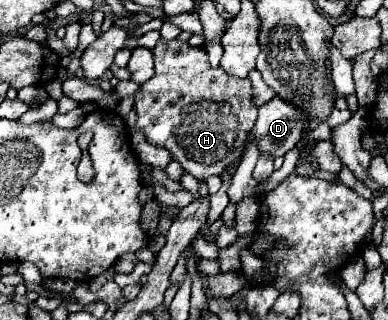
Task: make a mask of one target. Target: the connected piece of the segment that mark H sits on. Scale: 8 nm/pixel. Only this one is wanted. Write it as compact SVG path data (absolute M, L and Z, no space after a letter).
M159 40L153 48L155 56L155 76L147 80L139 92L135 92L135 110L137 110L137 128L143 130L147 142L163 146L173 152L173 158L181 162L183 170L193 174L197 180L207 180L235 160L241 158L241 150L247 138L247 132L255 125L258 108L251 96L249 78L235 78L225 74L221 68L211 68L207 62L207 52L203 48L189 48L187 42L167 42Z

